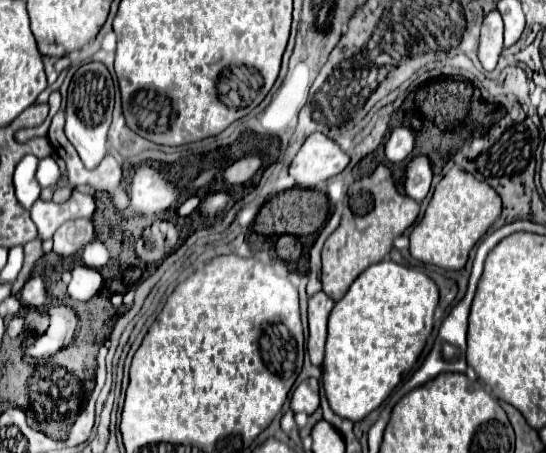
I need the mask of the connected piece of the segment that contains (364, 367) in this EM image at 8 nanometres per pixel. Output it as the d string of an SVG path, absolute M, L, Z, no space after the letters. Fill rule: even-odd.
M392 260L372 264L354 280L328 320L324 388L336 414L358 422L388 398L424 350L434 328L438 298L432 278Z

